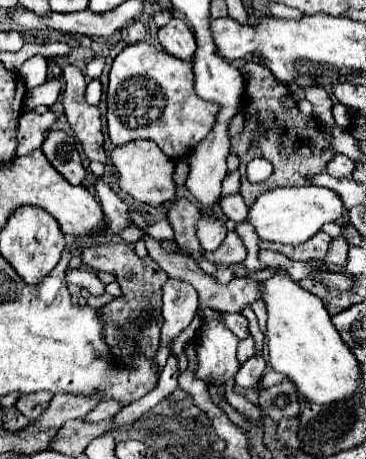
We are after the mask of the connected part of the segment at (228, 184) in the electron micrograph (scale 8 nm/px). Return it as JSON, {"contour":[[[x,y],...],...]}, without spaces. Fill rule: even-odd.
{"contour":[[[235,170],[233,172],[228,172],[225,176],[225,178],[222,181],[221,185],[221,196],[218,200],[220,200],[229,195],[229,194],[235,194],[238,193],[240,188],[240,173],[238,170]]]}

